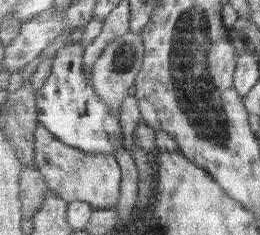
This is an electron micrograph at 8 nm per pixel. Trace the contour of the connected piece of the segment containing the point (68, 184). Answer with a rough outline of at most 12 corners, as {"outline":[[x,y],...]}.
{"outline":[[44,122],[37,164],[72,203],[122,203],[125,171],[112,153],[62,141]]}

